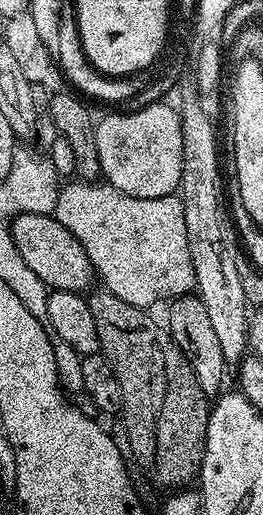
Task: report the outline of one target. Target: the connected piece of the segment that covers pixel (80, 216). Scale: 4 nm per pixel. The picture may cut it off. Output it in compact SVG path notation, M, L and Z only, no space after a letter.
M74 179L59 188L52 216L64 223L64 227L68 227L72 235L76 235L100 281L102 277L101 284L106 292L124 299L124 303L132 303L136 307L146 309L157 301L165 302L167 299L185 297L196 286L196 271L192 267L188 235L184 231L184 207L181 196L136 199L112 188L109 183L91 183Z

